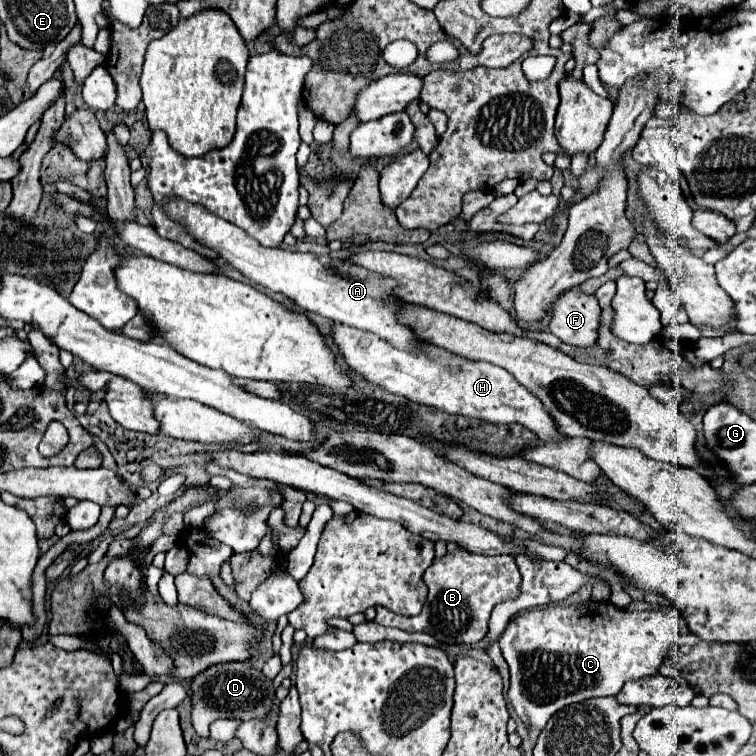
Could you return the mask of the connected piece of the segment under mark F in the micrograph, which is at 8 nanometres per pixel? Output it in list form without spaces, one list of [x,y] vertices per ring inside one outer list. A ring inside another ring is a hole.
[[[571,289],[553,303],[549,329],[563,343],[583,349],[593,347],[593,343],[599,339],[599,325],[601,307],[595,295],[579,295]]]

